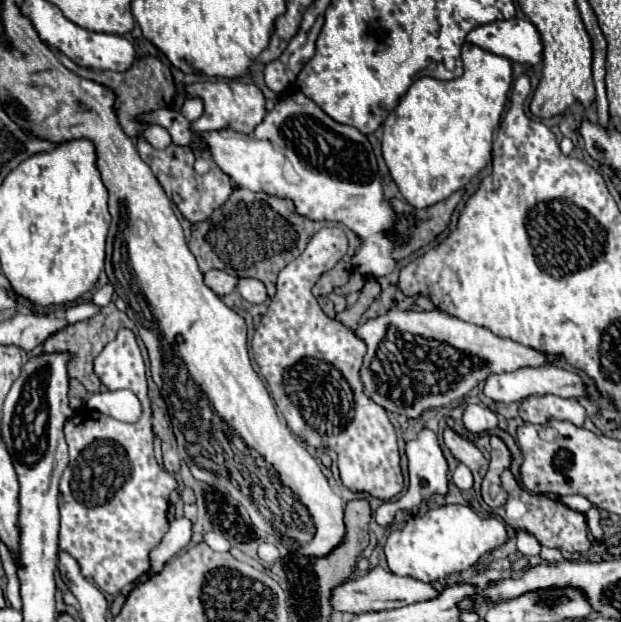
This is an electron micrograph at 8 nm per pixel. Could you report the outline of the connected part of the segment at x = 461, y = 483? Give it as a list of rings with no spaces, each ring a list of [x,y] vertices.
[[[459,464],[457,470],[453,472],[453,482],[461,488],[461,490],[469,490],[473,486],[473,476],[471,470],[465,464]]]

